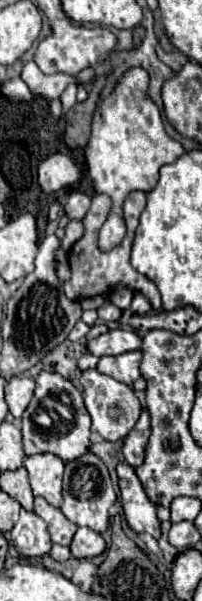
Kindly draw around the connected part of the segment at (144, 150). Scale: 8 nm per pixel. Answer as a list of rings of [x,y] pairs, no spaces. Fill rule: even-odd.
[[[140,67],[126,71],[116,85],[116,89],[96,107],[92,121],[92,137],[86,143],[84,159],[88,165],[88,175],[96,193],[106,193],[112,199],[112,211],[104,221],[98,237],[98,247],[110,251],[126,235],[126,223],[122,215],[122,205],[132,191],[152,191],[158,181],[160,167],[176,161],[184,149],[178,141],[168,137],[164,131],[160,111],[154,101],[146,95],[148,73]]]

